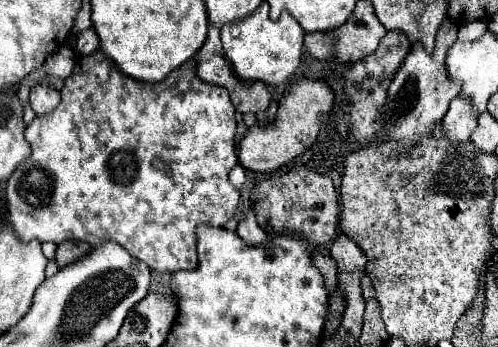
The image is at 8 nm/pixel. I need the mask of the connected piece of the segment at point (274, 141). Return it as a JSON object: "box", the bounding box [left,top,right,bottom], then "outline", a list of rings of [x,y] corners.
{"box":[237,80,333,172],"outline":[[[297,80],[289,86],[289,92],[279,102],[277,116],[271,124],[255,124],[241,138],[237,148],[237,160],[243,168],[253,172],[271,172],[289,164],[301,152],[313,146],[321,124],[325,124],[333,108],[333,92],[319,80]]]}

